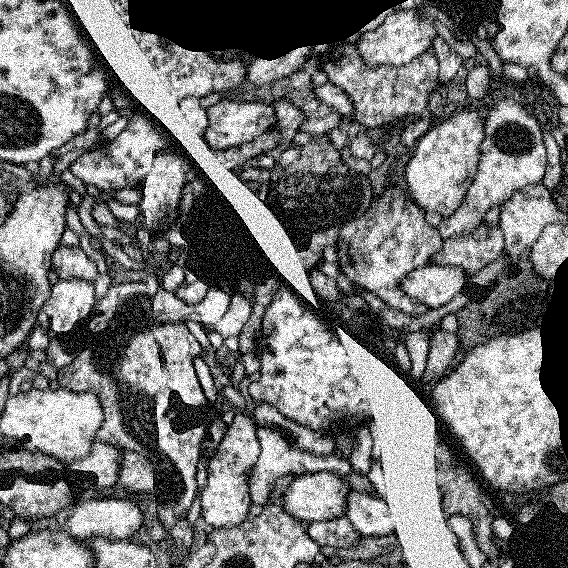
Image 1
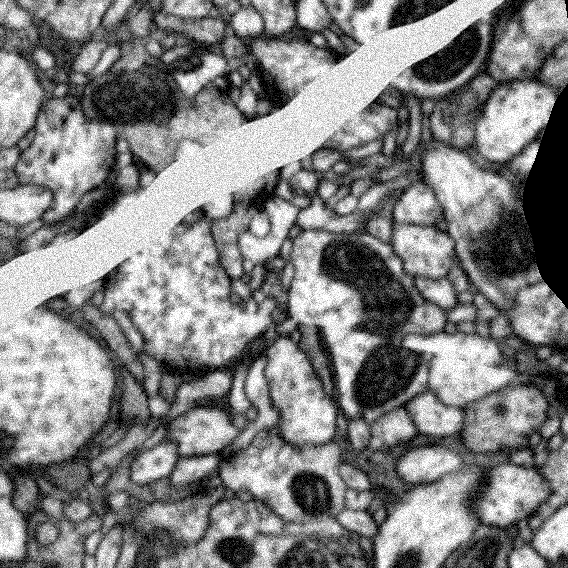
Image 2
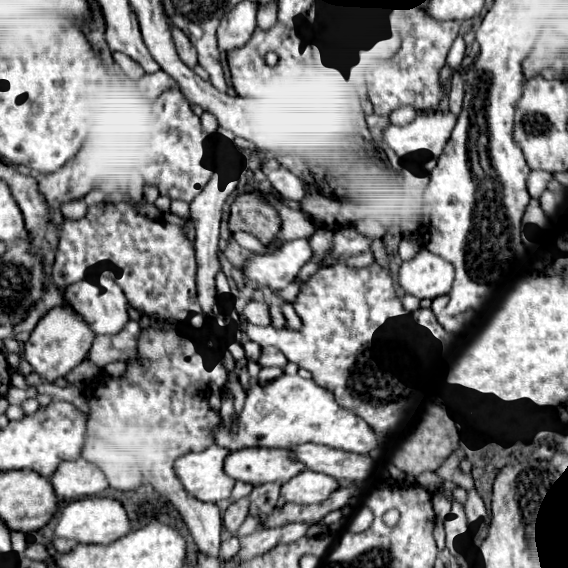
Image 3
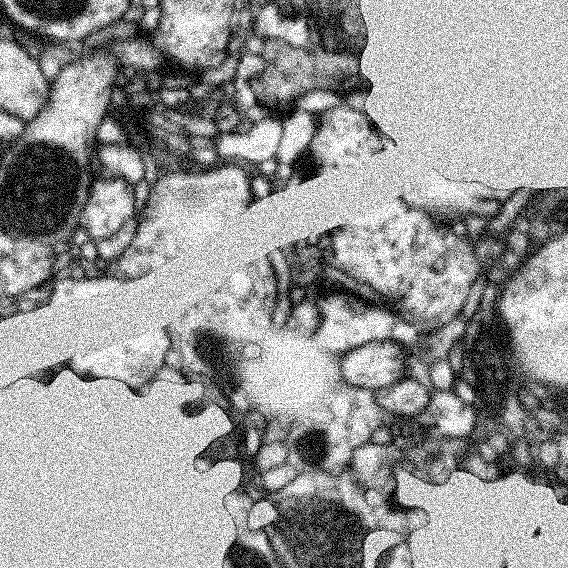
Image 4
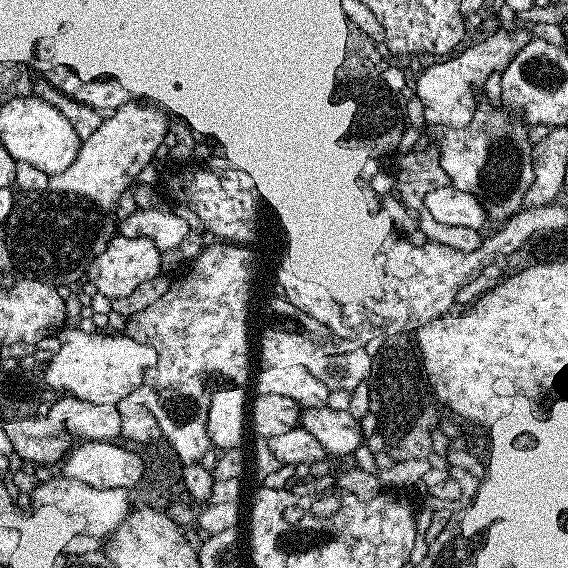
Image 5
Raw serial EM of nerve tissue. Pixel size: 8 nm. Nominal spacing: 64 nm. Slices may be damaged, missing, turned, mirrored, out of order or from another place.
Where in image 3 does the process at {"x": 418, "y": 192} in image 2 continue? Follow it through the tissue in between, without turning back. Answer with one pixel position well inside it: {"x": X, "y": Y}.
{"x": 100, "y": 303}

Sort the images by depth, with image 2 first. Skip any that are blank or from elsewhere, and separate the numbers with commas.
2, 1, 4, 5, 3

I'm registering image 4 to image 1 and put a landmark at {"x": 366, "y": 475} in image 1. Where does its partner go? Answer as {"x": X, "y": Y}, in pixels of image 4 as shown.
{"x": 447, "y": 377}

